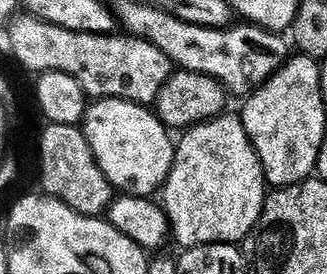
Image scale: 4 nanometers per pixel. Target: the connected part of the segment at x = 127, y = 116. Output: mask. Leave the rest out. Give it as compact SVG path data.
M97 99L89 107L82 127L98 166L102 166L113 189L130 196L149 198L163 189L176 160L177 145L173 133L164 127L151 107L131 104L129 100Z

